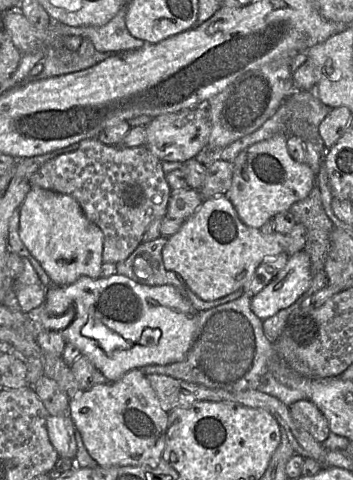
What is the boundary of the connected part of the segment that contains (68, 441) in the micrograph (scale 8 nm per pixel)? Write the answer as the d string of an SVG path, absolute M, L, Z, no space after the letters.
M49 415L46 425L50 442L59 457L75 459L77 443L75 439L75 426L70 416Z

